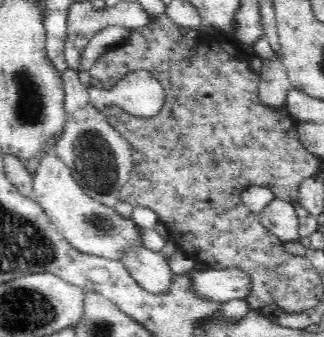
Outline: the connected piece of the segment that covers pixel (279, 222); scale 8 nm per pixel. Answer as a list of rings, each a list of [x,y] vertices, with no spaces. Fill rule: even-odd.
[[[275,198],[259,215],[265,230],[281,241],[299,240],[299,216],[291,201]]]

